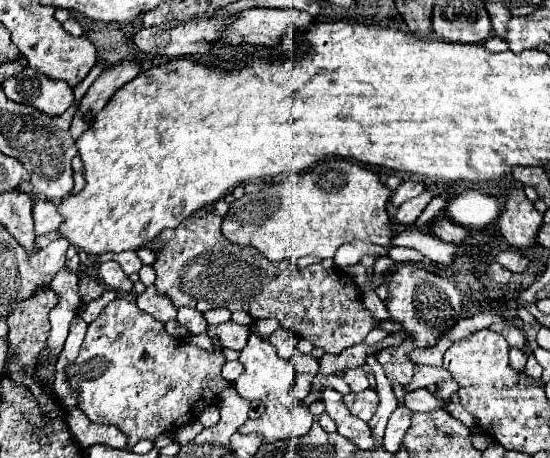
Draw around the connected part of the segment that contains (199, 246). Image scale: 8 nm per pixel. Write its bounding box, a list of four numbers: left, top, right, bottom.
[153,213,379,355]

